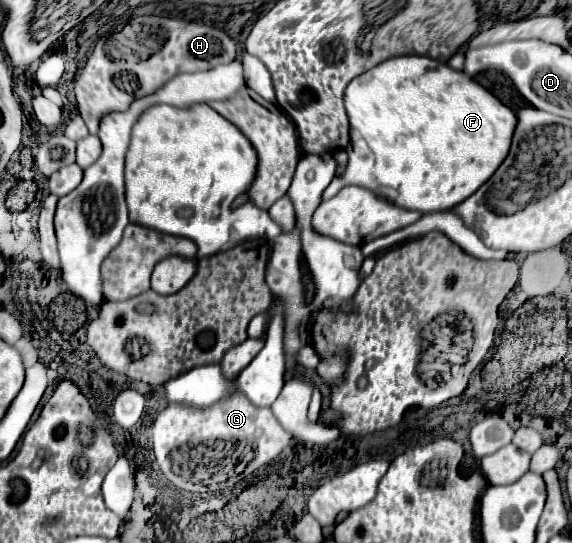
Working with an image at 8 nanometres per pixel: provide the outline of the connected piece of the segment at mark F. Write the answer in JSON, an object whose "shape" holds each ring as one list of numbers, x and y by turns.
{"shape":[[424,55,392,57,392,59,384,61,384,63,378,63,374,69,368,69,366,73,358,75,356,79,352,79,348,83,348,87,344,91,344,105,346,105,346,113,348,113,348,119,350,119,350,145,346,147,346,151,348,151,348,167,346,167,346,173,342,177,334,179,328,185,322,199,334,197,344,185,360,185,360,187,366,187,366,189,392,187,392,189,398,191,396,205,400,205,404,209,412,209,412,211,420,211,420,213,434,213,434,211,452,209,454,205,462,203,472,193,476,193,478,187,500,167,500,163,506,159,506,155,510,151,512,135,514,135,514,129,516,129,516,113,510,107,506,107,502,101,498,101,490,91,486,91,482,85,478,85,466,73,454,71,446,63,438,63,436,59,430,59,430,57,424,57]]}

